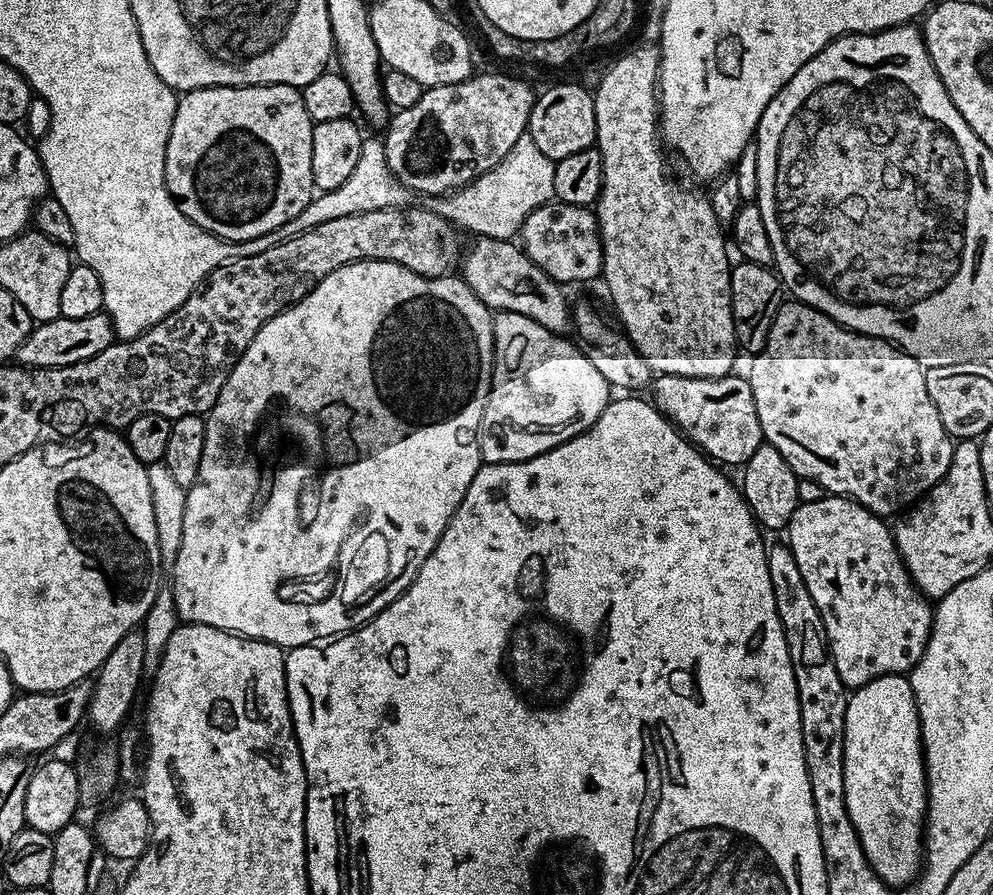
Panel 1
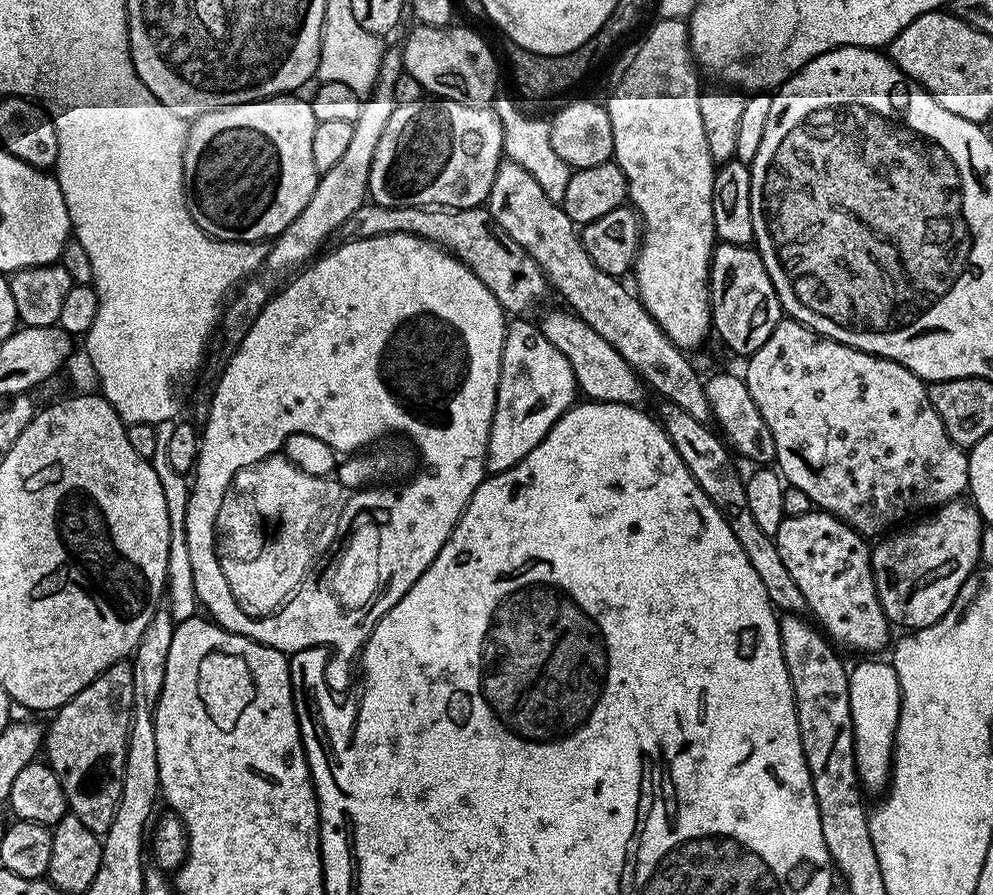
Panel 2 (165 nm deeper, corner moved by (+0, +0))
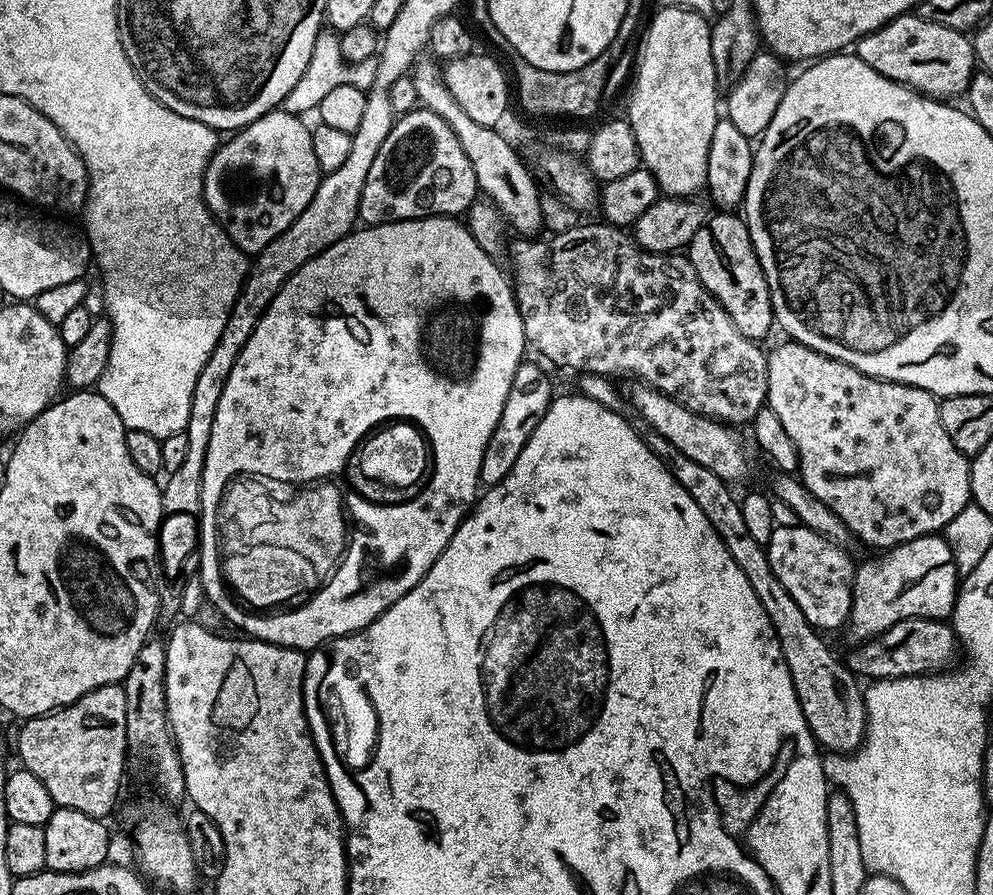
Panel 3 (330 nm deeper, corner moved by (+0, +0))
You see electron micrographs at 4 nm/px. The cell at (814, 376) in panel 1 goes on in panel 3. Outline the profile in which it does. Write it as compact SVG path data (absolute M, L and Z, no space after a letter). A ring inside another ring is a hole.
M784 343L788 344L780 344L773 352L767 353L768 398L766 404L774 410L774 414L778 414L778 419L782 421L786 434L790 434L790 442L794 442L794 450L798 450L800 459L798 476L810 493L814 494L815 498L821 499L842 520L853 537L857 536L862 543L869 544L872 548L880 548L876 550L896 548L914 538L930 536L944 530L951 519L972 500L972 469L969 457L964 456L962 450L954 446L954 442L950 442L950 434L946 434L946 430L942 427L940 400L931 392L922 390L918 386L879 380L862 374L862 370L854 370L854 366L846 366L846 362L838 362L826 354L810 350L804 344Z

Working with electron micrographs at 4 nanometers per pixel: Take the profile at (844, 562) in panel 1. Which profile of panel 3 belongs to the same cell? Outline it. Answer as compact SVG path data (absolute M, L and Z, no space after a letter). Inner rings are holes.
M803 526L776 528L768 539L768 561L782 586L790 590L790 598L798 602L798 610L818 630L843 629L852 609L852 577L854 563L839 543L827 540L820 533Z

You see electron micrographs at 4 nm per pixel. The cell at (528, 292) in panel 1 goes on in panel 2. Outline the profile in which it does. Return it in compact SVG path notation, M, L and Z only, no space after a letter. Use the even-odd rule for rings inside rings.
M563 311L546 313L544 321L539 321L538 327L547 340L554 342L554 346L558 346L558 350L562 350L562 354L566 354L576 375L577 389L583 395L585 392L588 395L585 397L592 402L643 405L646 385L633 372L631 366L626 362L626 358L622 358L622 354L618 354L618 350L614 350L614 346L610 346L610 342L606 342L606 338L602 338L602 334L598 334L590 326L586 326L586 322L582 322L575 312Z

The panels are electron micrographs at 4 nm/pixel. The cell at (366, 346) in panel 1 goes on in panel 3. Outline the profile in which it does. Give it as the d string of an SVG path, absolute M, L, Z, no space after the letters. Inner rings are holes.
M424 216L421 220L396 220L393 224L373 224L371 226L360 226L343 236L338 242L334 242L324 252L318 253L310 262L306 262L296 271L289 280L278 290L278 294L270 302L268 309L262 314L262 318L254 326L254 334L242 346L242 354L238 354L238 362L234 362L234 370L226 378L226 386L222 389L222 398L218 398L218 406L214 414L213 430L210 432L210 442L206 448L205 468L202 470L201 508L199 519L199 554L218 554L218 546L224 546L224 609L219 615L237 624L241 633L249 637L265 640L268 644L276 644L279 648L298 648L301 650L316 650L321 647L323 640L335 641L341 636L351 636L352 633L360 631L370 622L374 622L387 610L391 604L398 602L424 577L430 570L430 566L442 554L442 550L450 542L450 538L458 530L460 523L464 521L470 509L478 499L478 491L481 487L480 471L482 470L482 454L486 450L486 442L490 442L490 434L494 434L494 426L498 426L498 418L502 418L502 406L506 402L506 394L514 382L514 374L518 366L525 359L524 348L524 320L520 316L520 308L516 305L516 293L513 285L500 273L501 265L484 253L482 246L474 242L474 238L467 230L467 227L459 219L450 216ZM385 422L411 422L420 429L430 445L430 475L427 477L424 489L413 498L403 500L401 504L375 504L359 496L352 491L347 483L324 484L324 480L336 480L345 475L348 467L348 456L356 449L357 444L373 431L377 426Z

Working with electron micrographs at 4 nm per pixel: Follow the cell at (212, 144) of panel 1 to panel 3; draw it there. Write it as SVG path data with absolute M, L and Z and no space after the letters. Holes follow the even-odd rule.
M273 110L250 122L227 137L210 158L204 175L204 201L212 212L212 218L220 223L225 234L246 254L261 252L282 230L286 230L306 210L310 198L318 190L322 173L318 158L314 158L312 128L304 125L294 112Z

